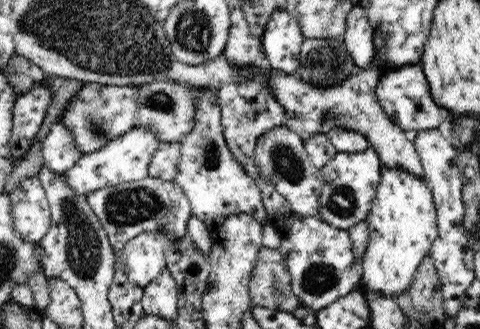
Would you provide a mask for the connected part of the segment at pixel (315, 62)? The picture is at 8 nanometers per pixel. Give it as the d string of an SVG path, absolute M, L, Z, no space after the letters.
M342 38L304 39L299 58L296 74L318 88L342 83L356 67Z

